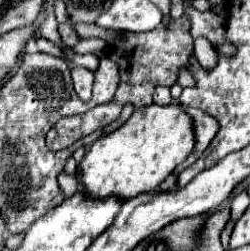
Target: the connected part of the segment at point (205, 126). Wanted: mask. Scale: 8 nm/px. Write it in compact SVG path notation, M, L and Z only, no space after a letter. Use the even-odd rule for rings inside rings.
M185 108L185 110L193 116L193 122L195 122L195 140L197 142L195 142L195 150L187 156L187 162L183 162L183 166L179 166L179 170L175 170L175 176L179 176L187 166L191 166L203 154L203 150L209 146L209 142L215 138L215 134L219 130L219 124L209 114L203 114L197 108Z

